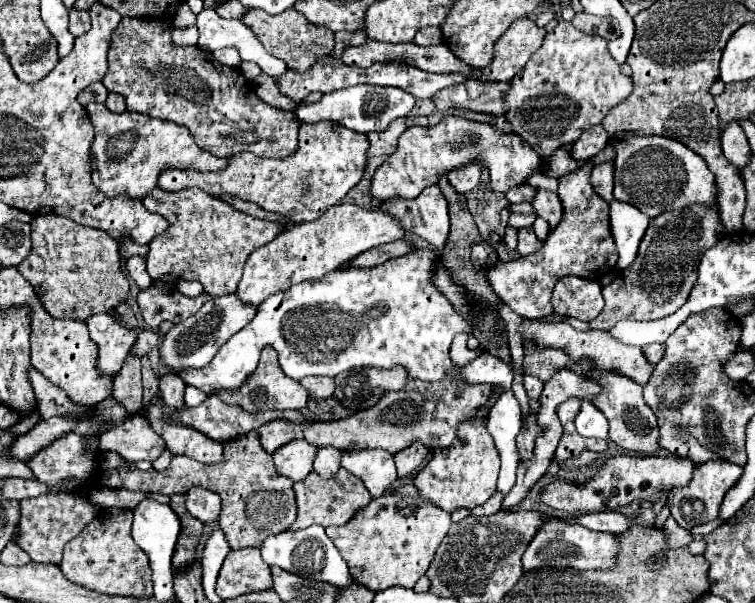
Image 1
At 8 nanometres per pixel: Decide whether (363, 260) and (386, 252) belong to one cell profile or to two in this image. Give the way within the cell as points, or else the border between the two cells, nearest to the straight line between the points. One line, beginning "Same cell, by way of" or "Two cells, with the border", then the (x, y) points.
Same cell, by way of (375, 260)

